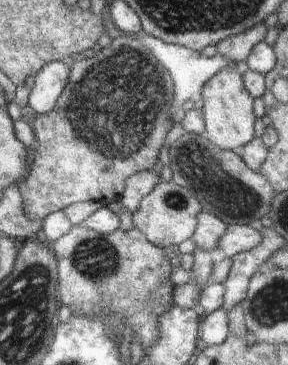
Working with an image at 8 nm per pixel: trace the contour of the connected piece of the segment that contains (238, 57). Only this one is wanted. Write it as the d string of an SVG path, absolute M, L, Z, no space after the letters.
M265 21L240 32L238 35L232 35L216 44L216 54L222 57L228 57L231 64L242 63L252 53L253 46L264 40L266 32L269 30Z

